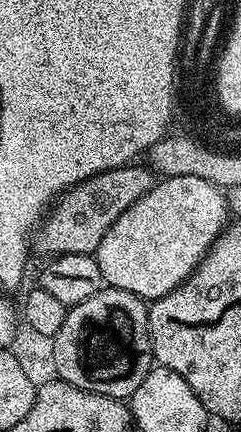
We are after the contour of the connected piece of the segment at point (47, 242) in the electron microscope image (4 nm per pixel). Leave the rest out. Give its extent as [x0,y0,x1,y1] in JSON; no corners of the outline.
[35,163,155,255]

